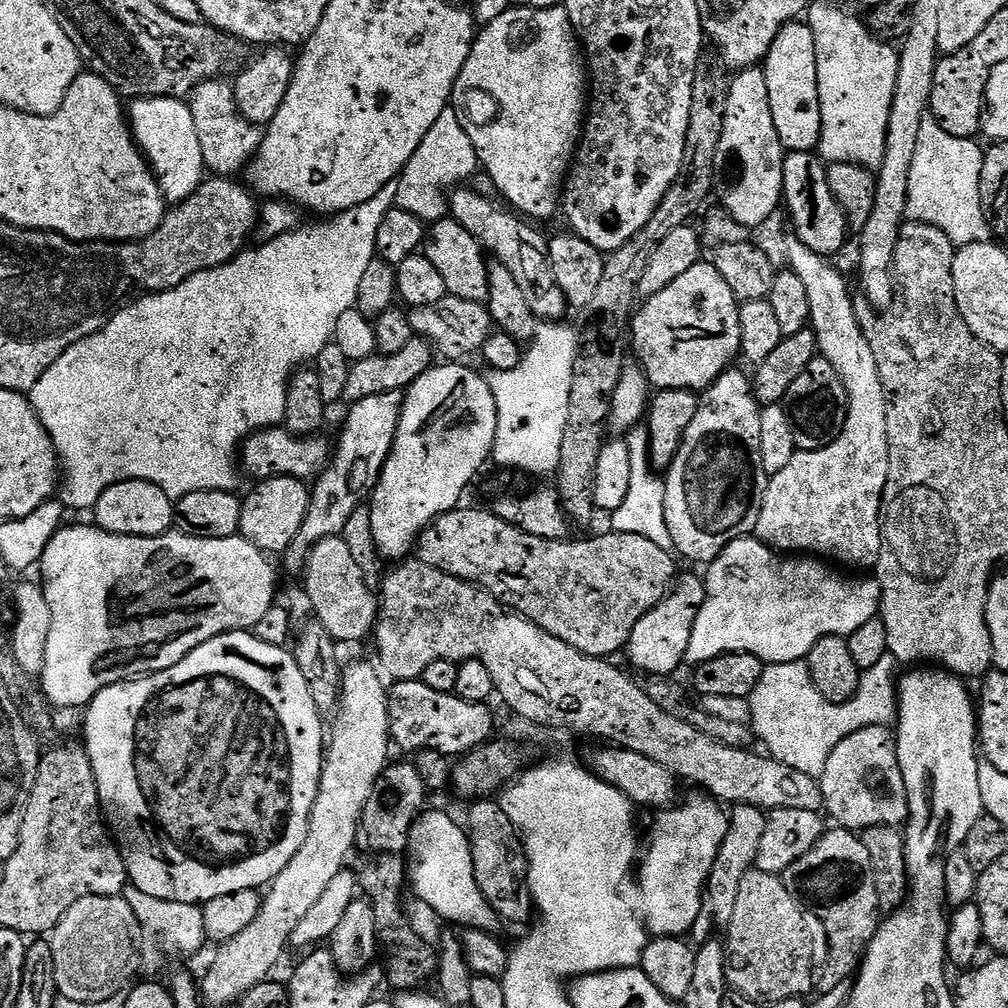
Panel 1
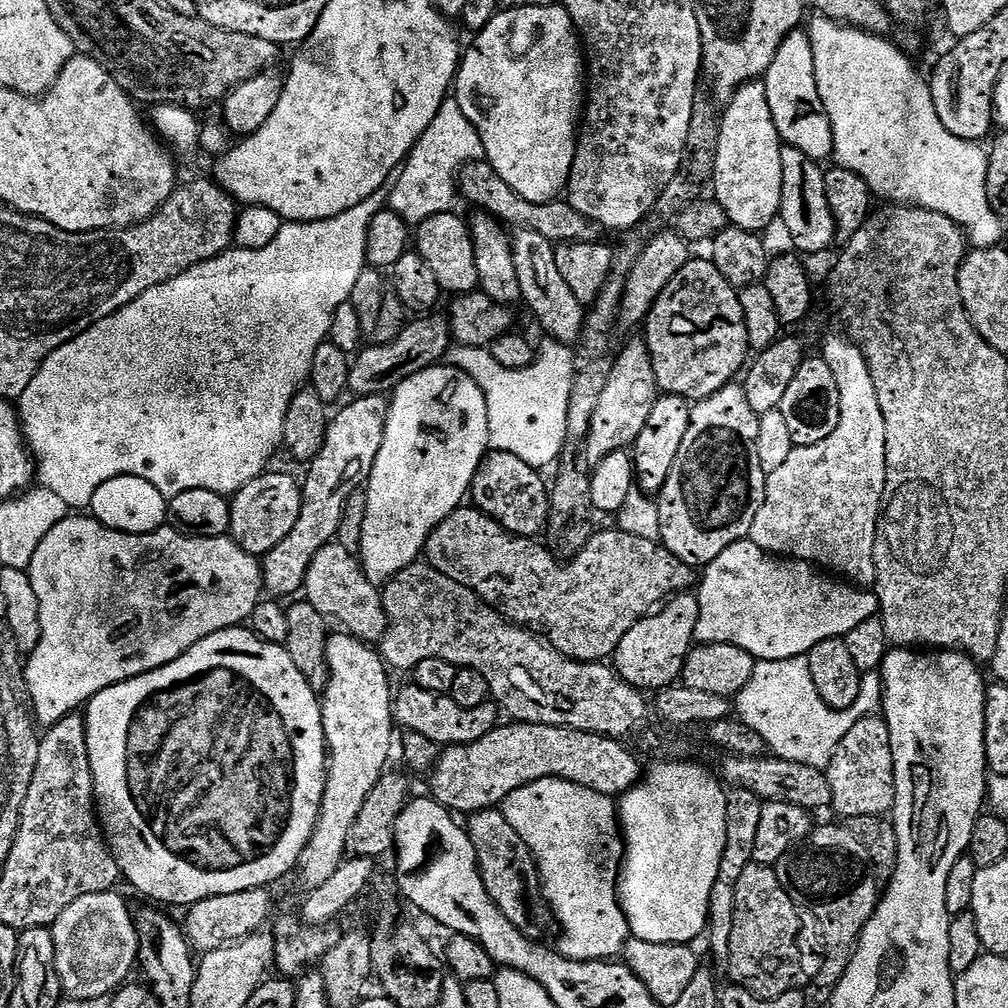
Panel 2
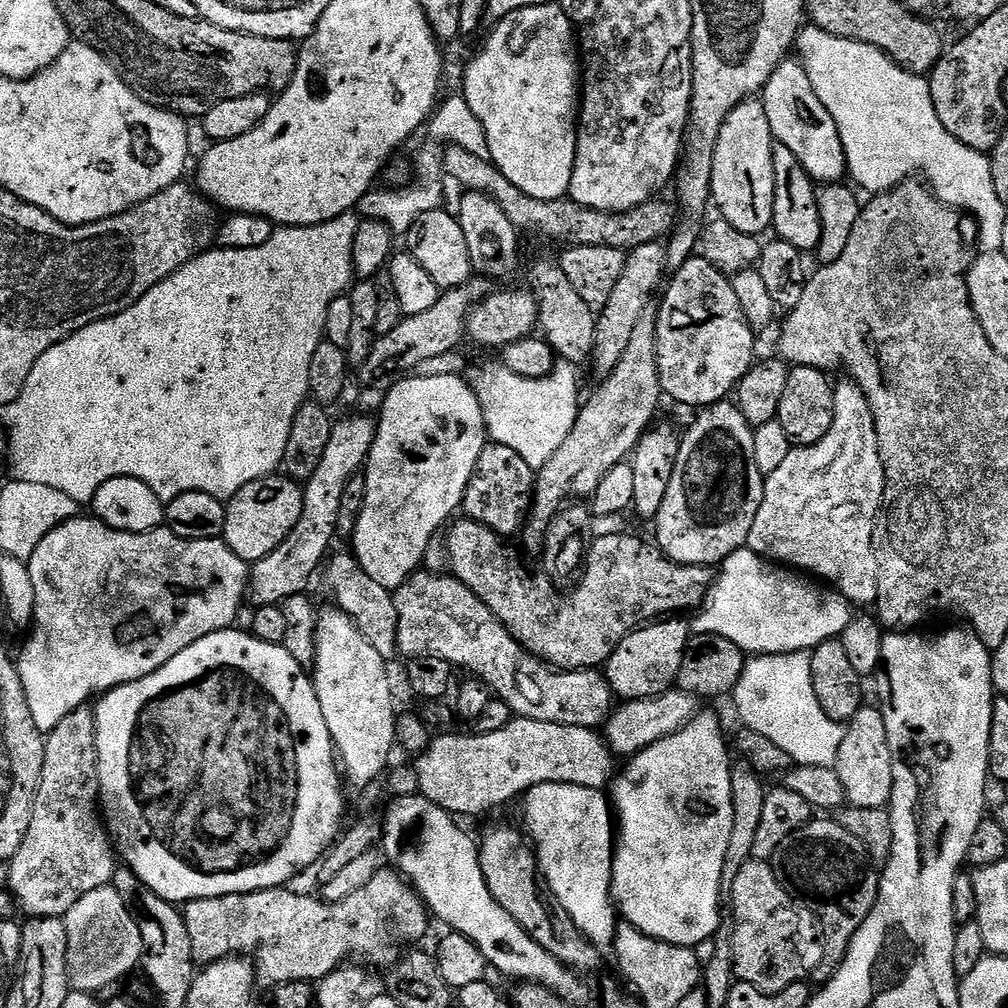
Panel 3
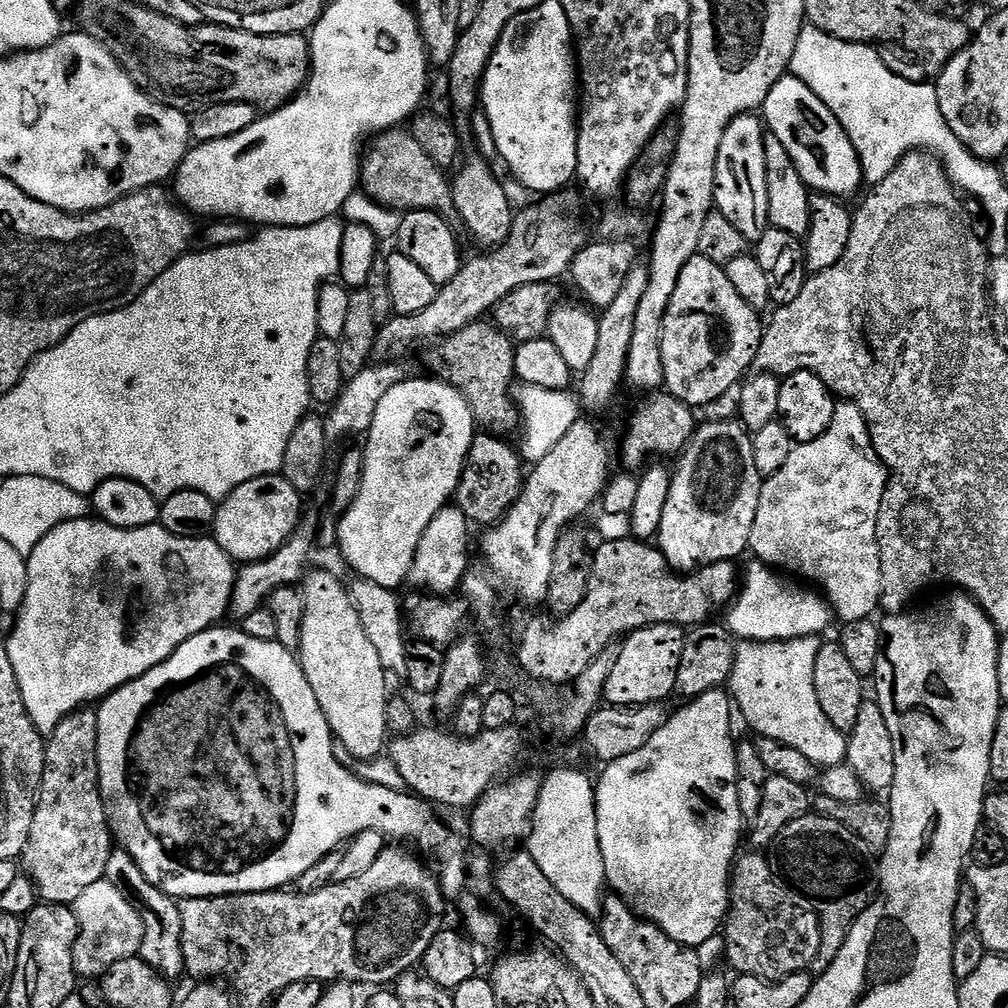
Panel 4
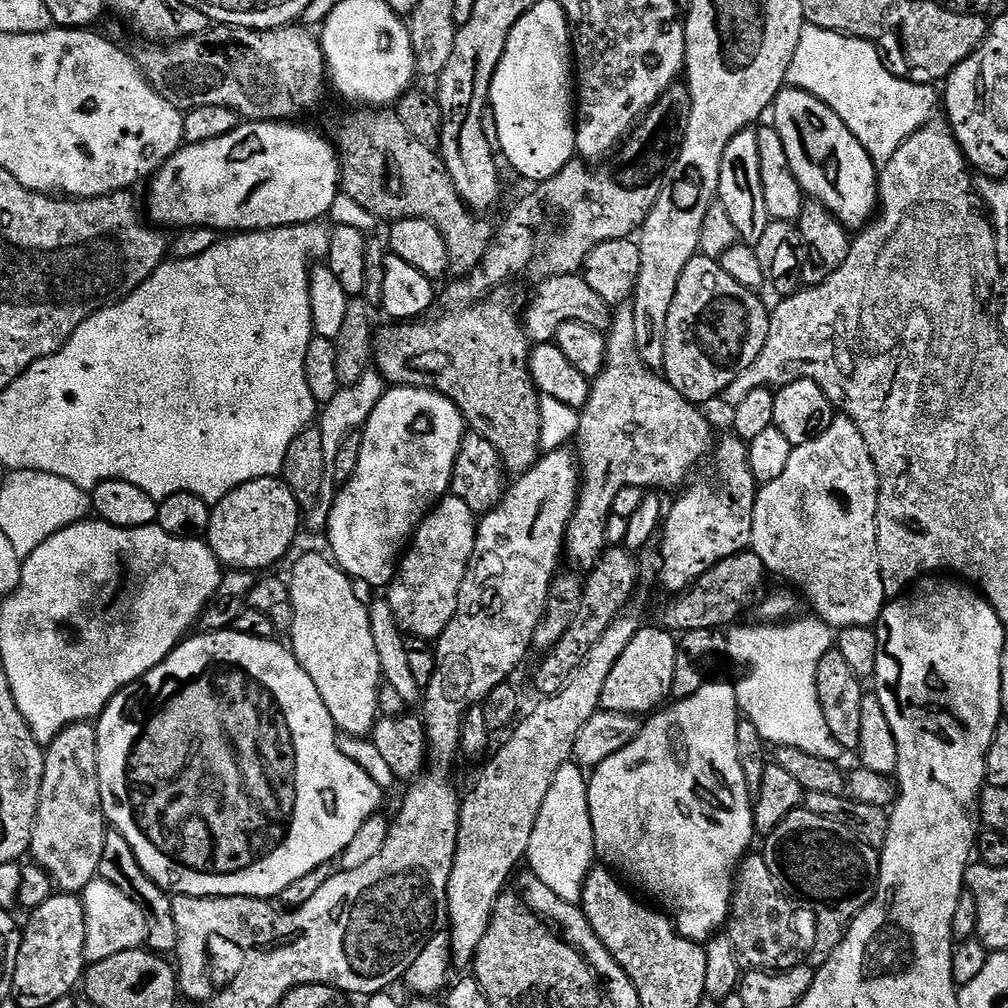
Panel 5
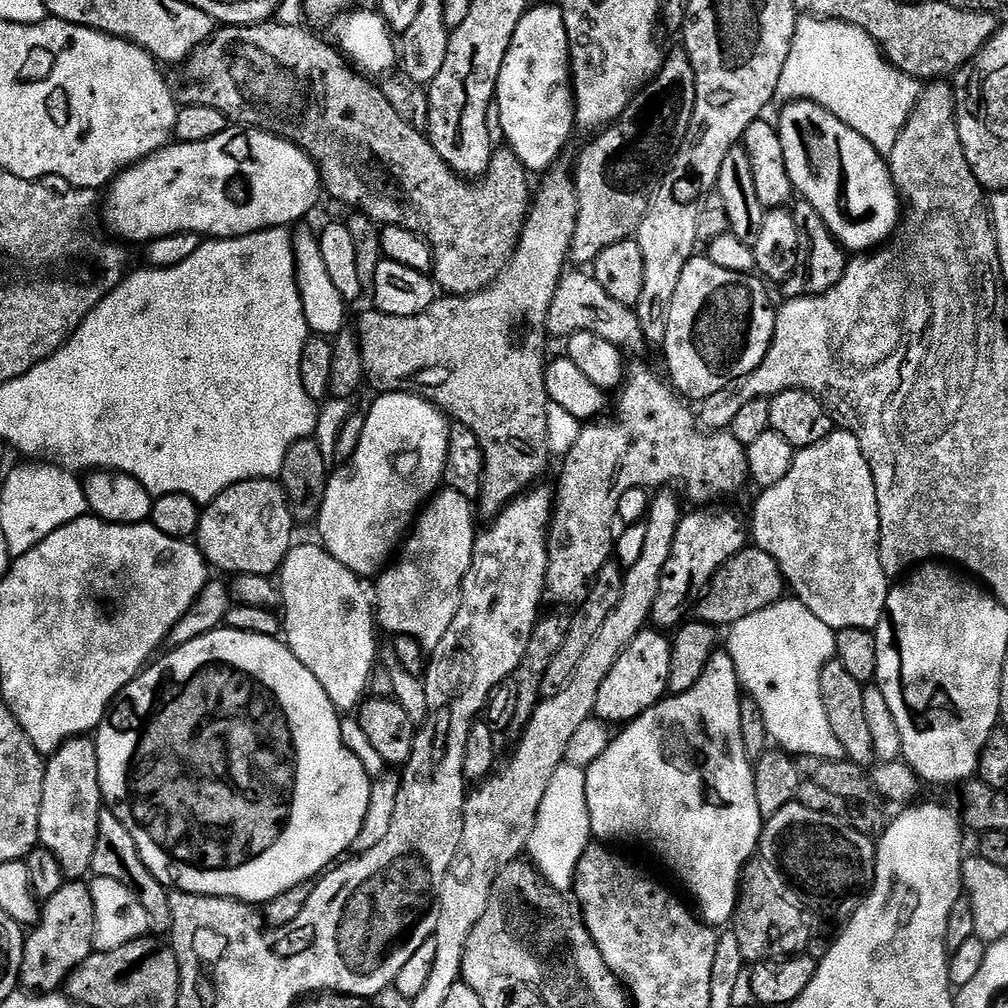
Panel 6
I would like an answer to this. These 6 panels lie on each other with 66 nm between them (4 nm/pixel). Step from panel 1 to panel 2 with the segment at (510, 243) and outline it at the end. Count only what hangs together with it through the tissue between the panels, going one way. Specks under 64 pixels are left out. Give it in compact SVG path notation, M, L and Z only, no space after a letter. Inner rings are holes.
M522 229L512 236L514 266L518 266L518 282L523 303L528 303L530 311L536 315L538 323L544 327L545 337L557 344L575 345L584 329L586 305L574 298L570 286L562 279L556 261L554 244L532 230Z

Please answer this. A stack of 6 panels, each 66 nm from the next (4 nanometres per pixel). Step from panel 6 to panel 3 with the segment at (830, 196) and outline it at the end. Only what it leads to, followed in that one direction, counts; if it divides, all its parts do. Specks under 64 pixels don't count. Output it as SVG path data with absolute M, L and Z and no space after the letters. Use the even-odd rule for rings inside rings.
M789 58L778 66L762 93L766 118L770 118L770 130L773 137L794 153L794 158L802 162L802 166L817 182L840 182L845 179L848 163L842 146L842 138L834 118L830 118L830 110L818 102L818 94L814 94L814 86L810 86L810 78L806 74L803 63L799 59Z

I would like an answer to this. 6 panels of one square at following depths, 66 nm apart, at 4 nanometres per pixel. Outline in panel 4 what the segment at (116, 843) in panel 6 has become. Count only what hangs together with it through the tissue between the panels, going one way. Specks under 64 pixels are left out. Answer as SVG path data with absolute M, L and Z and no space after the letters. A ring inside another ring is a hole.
M113 850L110 862L106 862L104 879L134 906L138 918L142 918L142 946L140 959L147 962L161 977L168 982L176 982L179 976L185 975L184 955L182 954L182 914L179 903L173 897L166 895L160 888L156 888L142 874L142 870L134 858L123 850Z

